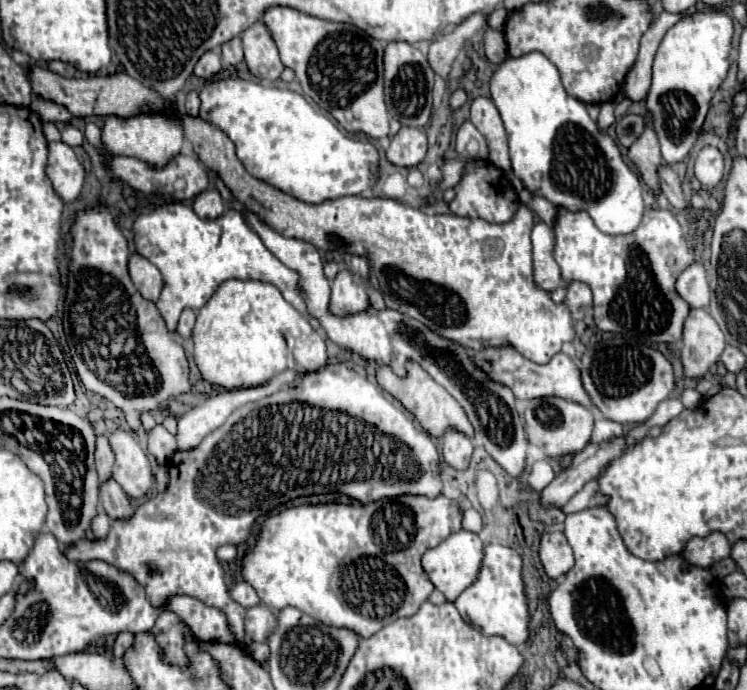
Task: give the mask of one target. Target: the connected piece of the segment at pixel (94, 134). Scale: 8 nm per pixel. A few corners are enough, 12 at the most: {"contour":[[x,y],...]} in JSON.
{"contour":[[86,124],[84,136],[90,144],[102,150],[100,128],[96,124]]}

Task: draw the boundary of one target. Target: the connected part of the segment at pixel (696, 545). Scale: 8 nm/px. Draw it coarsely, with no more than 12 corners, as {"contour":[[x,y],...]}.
{"contour":[[720,532],[692,538],[682,554],[690,566],[710,568],[730,556]]}

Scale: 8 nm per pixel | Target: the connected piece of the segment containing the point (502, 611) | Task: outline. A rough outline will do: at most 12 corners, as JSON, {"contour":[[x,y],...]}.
{"contour":[[486,546],[454,604],[484,636],[530,636],[520,554]]}

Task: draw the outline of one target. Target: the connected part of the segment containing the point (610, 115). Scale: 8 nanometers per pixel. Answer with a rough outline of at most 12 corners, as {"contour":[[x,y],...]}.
{"contour":[[612,102],[600,106],[598,126],[606,130],[614,118]]}

